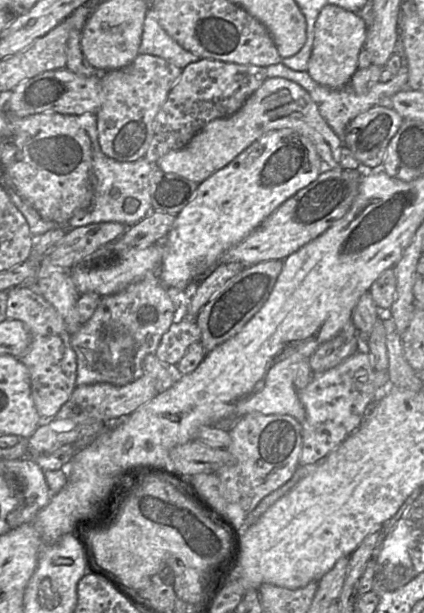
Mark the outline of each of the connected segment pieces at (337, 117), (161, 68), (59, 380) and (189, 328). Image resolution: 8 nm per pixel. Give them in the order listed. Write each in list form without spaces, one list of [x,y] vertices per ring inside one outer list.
[[[399,36],[399,40],[397,43],[397,51],[403,56],[404,64],[398,71],[398,73],[388,82],[382,83],[378,81],[374,84],[370,90],[363,94],[358,95],[353,92],[348,85],[341,89],[332,89],[323,85],[320,85],[316,81],[314,81],[307,71],[296,71],[288,68],[283,63],[279,62],[277,64],[273,64],[266,67],[266,74],[268,78],[271,77],[282,77],[288,80],[291,80],[301,87],[303,87],[311,96],[312,100],[316,103],[320,114],[325,119],[326,123],[332,128],[332,130],[338,135],[338,137],[343,140],[345,135],[345,129],[348,123],[354,119],[356,116],[361,114],[362,112],[367,111],[371,107],[375,105],[379,105],[383,99],[389,99],[396,92],[401,89],[407,88],[408,82],[408,68],[405,63],[404,53],[401,47],[401,40]]]
[[[139,54],[129,65],[101,73],[101,106],[97,118],[101,151],[119,162],[143,158],[153,138],[153,122],[167,96],[179,79],[182,69],[165,59]]]
[[[21,285],[7,291],[6,317],[22,321],[31,333],[29,348],[17,358],[29,370],[32,398],[38,414],[43,421],[51,420],[76,387],[77,362],[71,346],[71,335],[58,311],[34,286]]]
[[[185,318],[171,325],[163,335],[155,355],[163,364],[176,365],[185,355],[188,347],[200,340],[201,330],[194,318]]]

